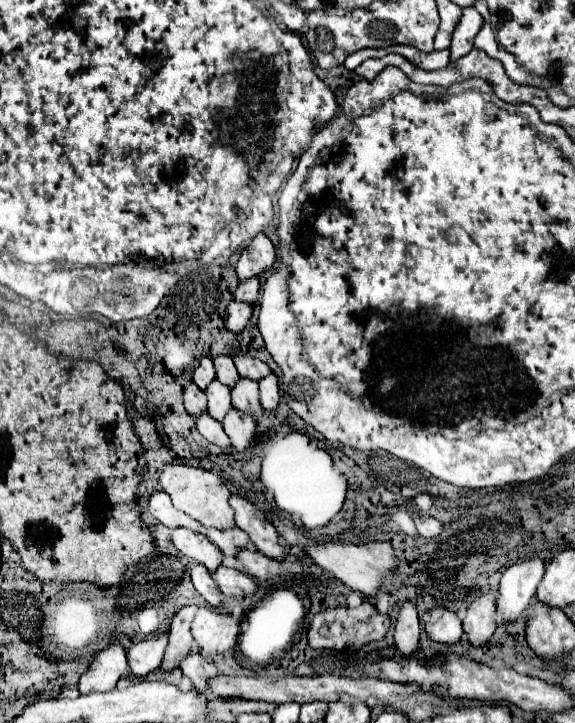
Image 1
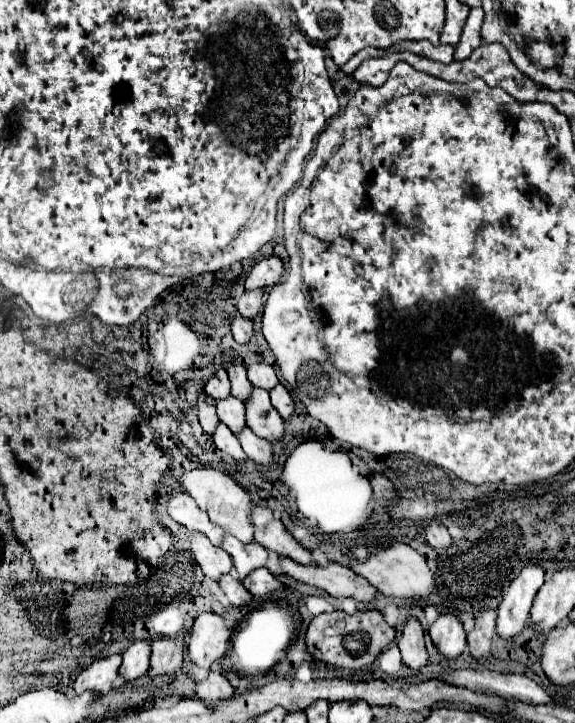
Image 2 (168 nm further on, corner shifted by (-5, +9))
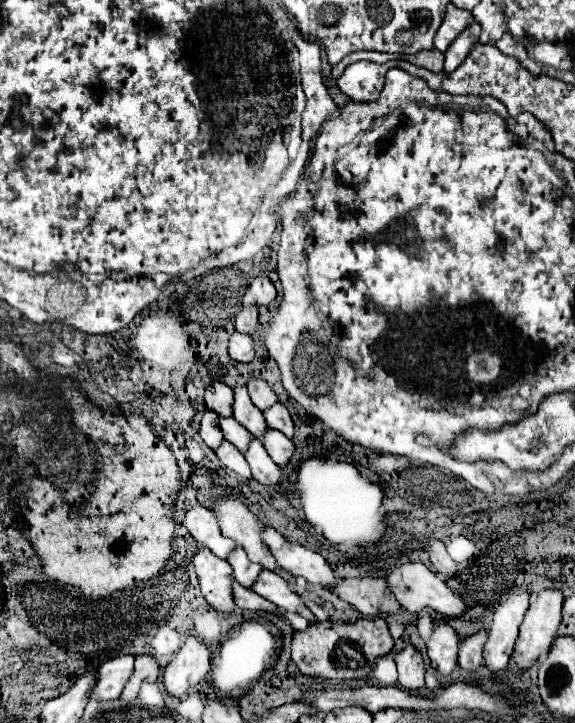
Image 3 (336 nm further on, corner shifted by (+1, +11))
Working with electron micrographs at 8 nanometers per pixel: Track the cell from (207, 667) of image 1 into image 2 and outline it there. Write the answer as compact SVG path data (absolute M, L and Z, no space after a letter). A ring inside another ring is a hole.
M209 673L209 677L203 683L197 683L197 697L205 701L207 707L215 707L217 701L229 699L233 695L231 683L221 673Z

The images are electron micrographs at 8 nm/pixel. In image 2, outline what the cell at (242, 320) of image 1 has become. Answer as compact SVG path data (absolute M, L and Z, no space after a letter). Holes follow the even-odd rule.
M237 315L233 319L233 325L231 325L231 331L233 331L233 339L237 343L249 343L251 335L253 335L253 323L249 319L243 319L241 315Z

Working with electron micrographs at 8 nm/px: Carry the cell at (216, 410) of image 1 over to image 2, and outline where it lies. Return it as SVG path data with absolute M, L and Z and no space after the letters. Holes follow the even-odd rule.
M233 395L223 401L217 401L217 415L219 415L219 421L225 423L235 435L247 427L245 405L239 399L235 399Z

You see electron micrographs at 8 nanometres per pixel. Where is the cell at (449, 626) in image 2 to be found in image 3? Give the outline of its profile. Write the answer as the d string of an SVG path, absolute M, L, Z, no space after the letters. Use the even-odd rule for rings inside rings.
M447 623L437 625L427 641L427 655L433 669L437 669L441 675L449 675L457 667L457 653L459 653L457 633Z

